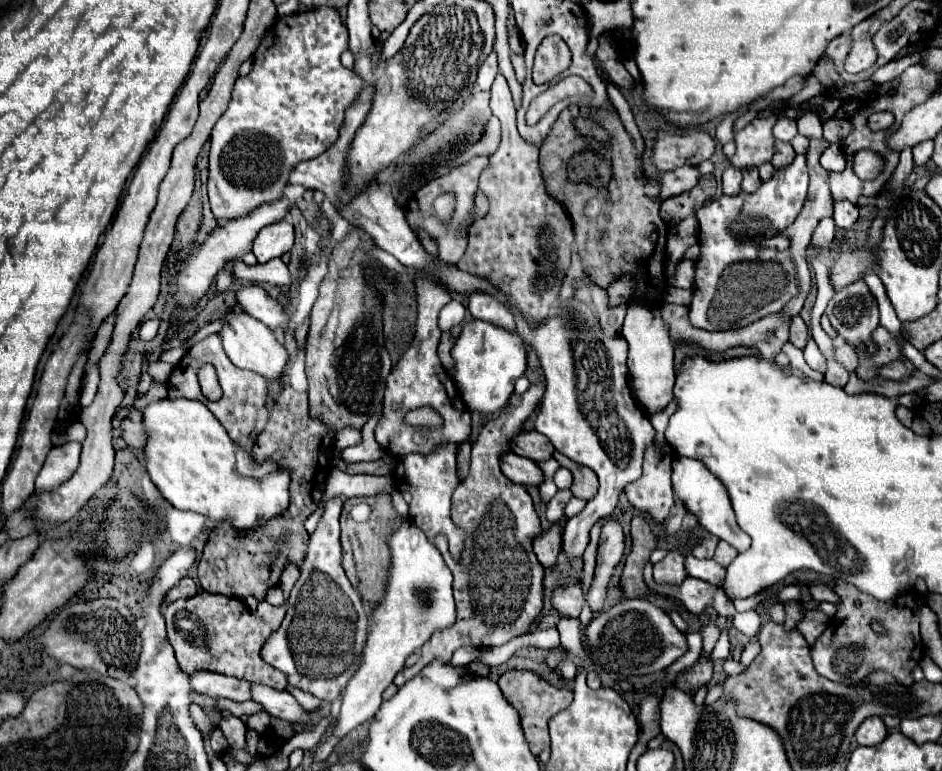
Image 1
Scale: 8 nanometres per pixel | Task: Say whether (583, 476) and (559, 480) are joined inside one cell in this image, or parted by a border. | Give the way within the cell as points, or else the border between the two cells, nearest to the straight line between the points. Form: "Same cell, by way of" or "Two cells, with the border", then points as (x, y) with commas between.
Two cells, with the border (561, 467), (567, 468), (571, 472), (571, 475), (573, 476), (573, 484), (570, 489)

